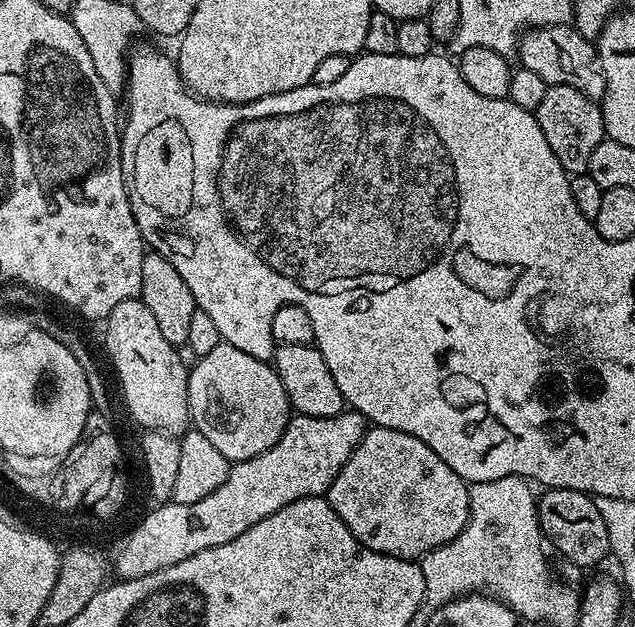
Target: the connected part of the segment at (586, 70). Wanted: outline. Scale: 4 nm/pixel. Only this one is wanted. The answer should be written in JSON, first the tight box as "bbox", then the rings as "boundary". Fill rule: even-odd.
{"bbox":[517,25,607,101],"boundary":[[[548,25],[542,29],[524,32],[520,37],[517,59],[522,68],[536,72],[549,87],[552,85],[573,87],[591,100],[598,101],[602,100],[607,88],[594,42],[582,37],[571,25]]]}

